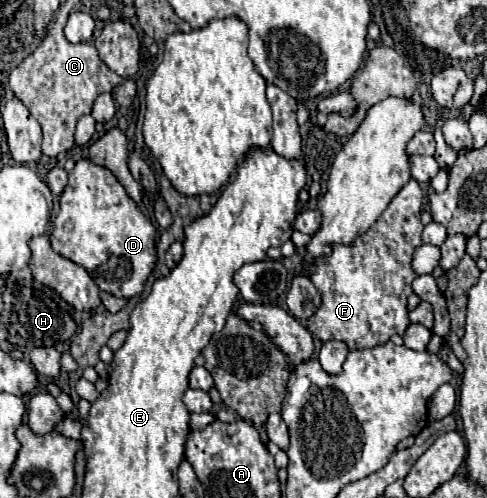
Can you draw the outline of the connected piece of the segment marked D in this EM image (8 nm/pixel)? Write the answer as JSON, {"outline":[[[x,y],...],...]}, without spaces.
{"outline":[[[78,160],[74,170],[68,174],[68,184],[60,196],[60,212],[54,218],[54,230],[50,234],[50,242],[54,252],[82,266],[96,286],[104,292],[110,292],[120,298],[134,298],[144,290],[144,284],[154,270],[156,264],[156,228],[142,214],[138,204],[126,194],[124,186],[116,180],[108,168],[102,168],[90,160]]]}

